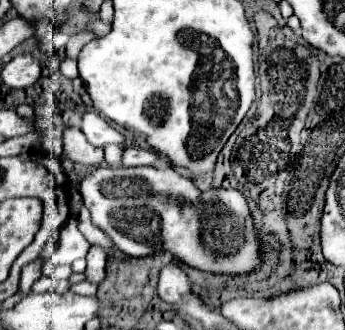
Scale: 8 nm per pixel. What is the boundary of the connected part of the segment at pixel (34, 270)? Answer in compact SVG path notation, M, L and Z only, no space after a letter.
M30 262L24 270L22 270L22 280L20 280L20 290L22 292L30 292L30 288L32 288L32 284L44 274L42 272L44 270L44 262Z

